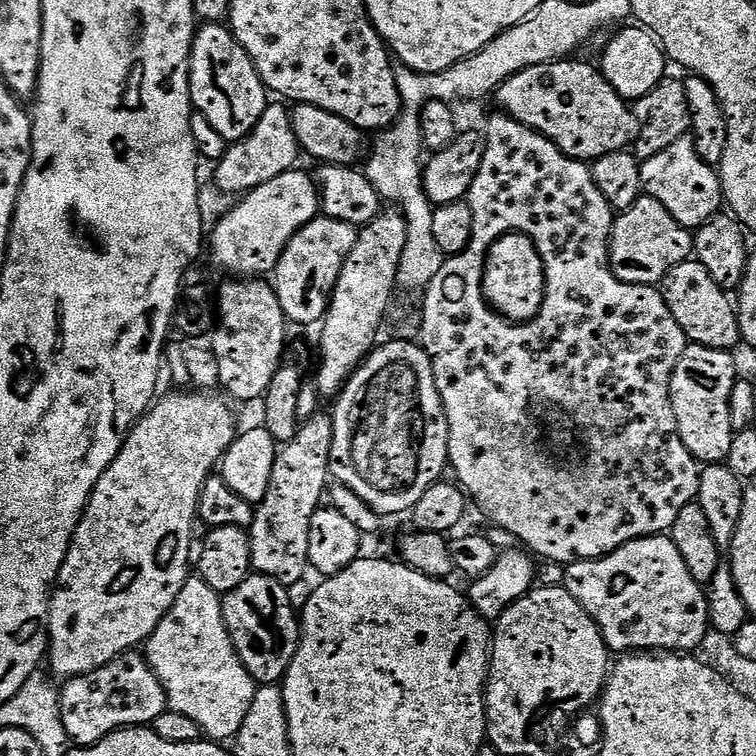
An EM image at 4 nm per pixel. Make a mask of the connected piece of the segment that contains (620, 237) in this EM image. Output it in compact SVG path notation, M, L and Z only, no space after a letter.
M642 194L626 211L612 222L612 237L608 240L608 267L624 284L656 286L674 266L693 255L694 236L683 228L658 202L658 198Z

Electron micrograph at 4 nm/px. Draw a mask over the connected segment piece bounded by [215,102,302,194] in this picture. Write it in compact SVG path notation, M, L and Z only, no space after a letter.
M269 103L268 109L262 114L262 118L257 122L256 129L245 136L244 139L235 141L225 152L224 157L215 165L216 168L216 184L224 192L240 192L239 194L247 194L253 188L262 186L262 182L270 182L270 178L278 178L278 174L293 171L296 155L301 155L302 149L300 143L296 141L294 134L294 126L292 125L292 113L283 103Z

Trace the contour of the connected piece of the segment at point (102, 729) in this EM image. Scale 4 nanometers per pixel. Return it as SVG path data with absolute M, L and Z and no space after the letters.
M129 650L120 656L115 656L113 660L106 662L100 668L94 668L81 676L73 676L63 681L64 688L62 684L59 689L62 726L66 726L66 734L73 745L89 748L120 728L155 725L156 719L166 711L168 699L164 693L164 687L153 674L147 659L141 653L139 656L138 653L139 651Z

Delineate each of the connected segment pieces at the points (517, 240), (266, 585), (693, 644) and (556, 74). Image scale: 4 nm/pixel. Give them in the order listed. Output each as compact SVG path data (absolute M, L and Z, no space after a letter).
M520 233L500 236L486 250L480 288L489 301L486 302L497 315L512 323L532 320L540 312L545 292L544 264L533 240Z
M248 575L242 584L223 593L224 621L234 650L257 685L280 684L300 644L300 620L287 597L287 587L274 578Z
M671 535L639 536L629 544L596 560L580 560L564 568L563 587L590 614L605 644L616 654L632 654L637 650L663 650L688 654L695 650L710 631L708 597L705 589L686 570L686 561L678 554Z
M557 59L524 68L496 89L494 100L507 115L541 132L575 160L591 162L611 152L625 151L634 136L633 109L610 86L599 67L575 64L574 60Z

